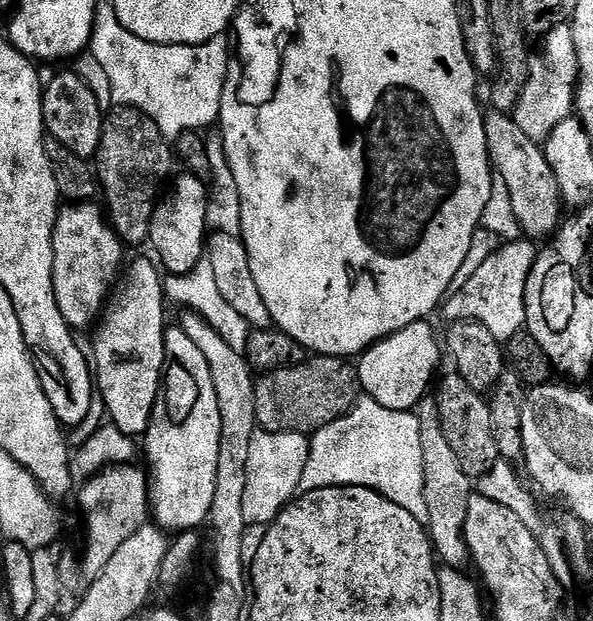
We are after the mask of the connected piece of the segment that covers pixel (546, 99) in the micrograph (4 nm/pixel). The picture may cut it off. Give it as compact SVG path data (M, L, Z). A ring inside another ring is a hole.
M560 23L544 36L542 43L545 44L541 47L541 56L532 60L523 93L511 113L515 125L519 125L519 129L523 129L527 137L531 137L531 141L540 144L544 144L551 129L555 129L559 121L574 114L577 95L577 54L572 26L569 23Z

